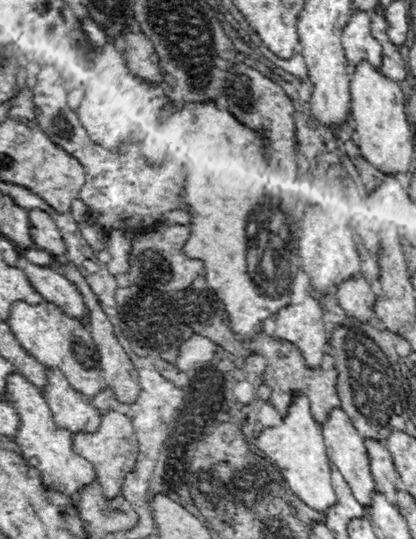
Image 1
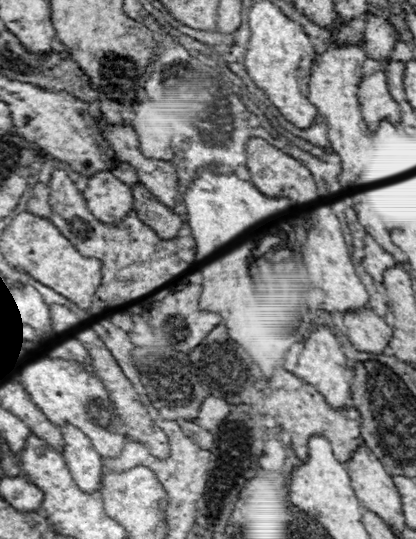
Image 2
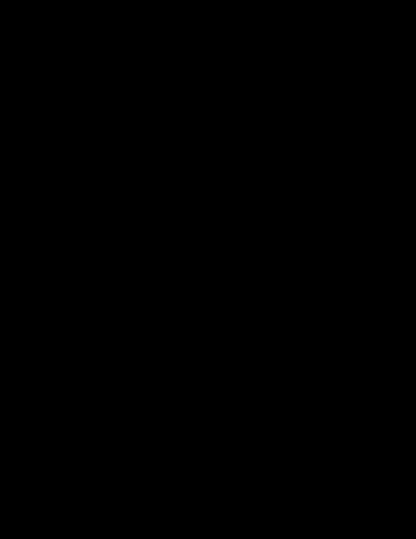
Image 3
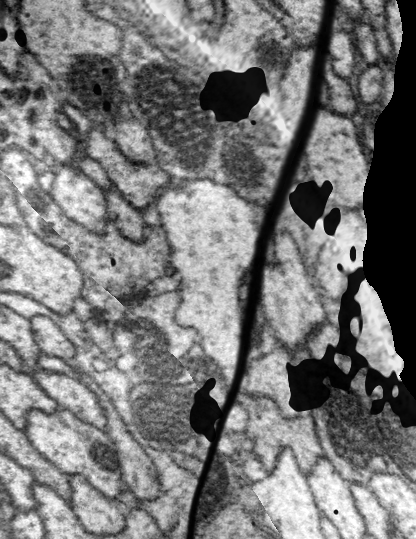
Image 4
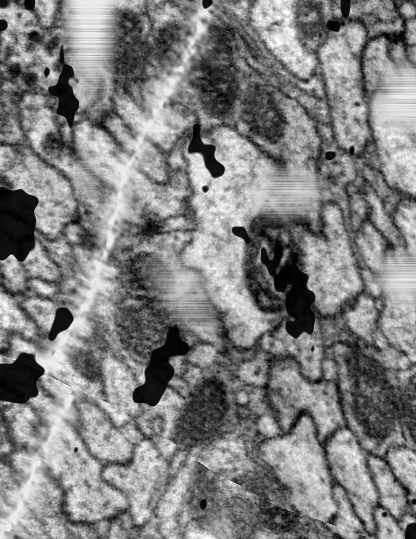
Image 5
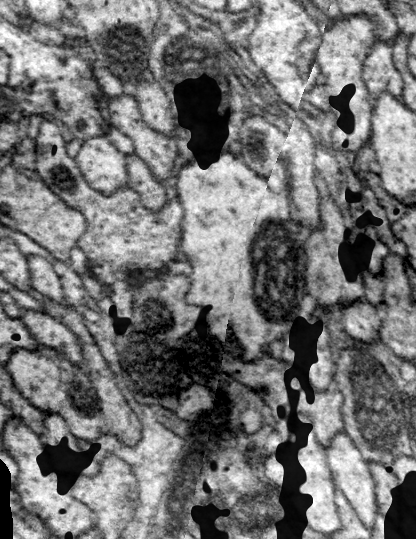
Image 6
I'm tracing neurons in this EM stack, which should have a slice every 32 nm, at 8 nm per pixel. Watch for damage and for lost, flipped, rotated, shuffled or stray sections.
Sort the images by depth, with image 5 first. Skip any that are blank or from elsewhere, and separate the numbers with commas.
5, 4, 1, 6, 2

